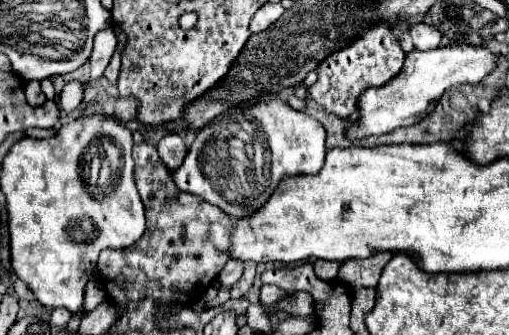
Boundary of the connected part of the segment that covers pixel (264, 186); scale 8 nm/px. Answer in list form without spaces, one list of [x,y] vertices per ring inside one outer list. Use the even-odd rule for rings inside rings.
[[[257,100],[255,104],[247,104],[245,112],[241,112],[239,120],[253,120],[257,130],[263,132],[269,158],[263,168],[251,170],[243,160],[239,168],[235,168],[235,158],[217,150],[217,120],[197,132],[193,146],[183,162],[183,166],[171,172],[173,182],[179,190],[201,196],[203,200],[219,206],[225,214],[241,220],[253,216],[277,190],[279,182],[287,176],[301,176],[301,174],[317,174],[325,160],[325,130],[323,126],[309,114],[293,110],[287,102],[281,100]],[[247,112],[257,112],[253,118]]]

